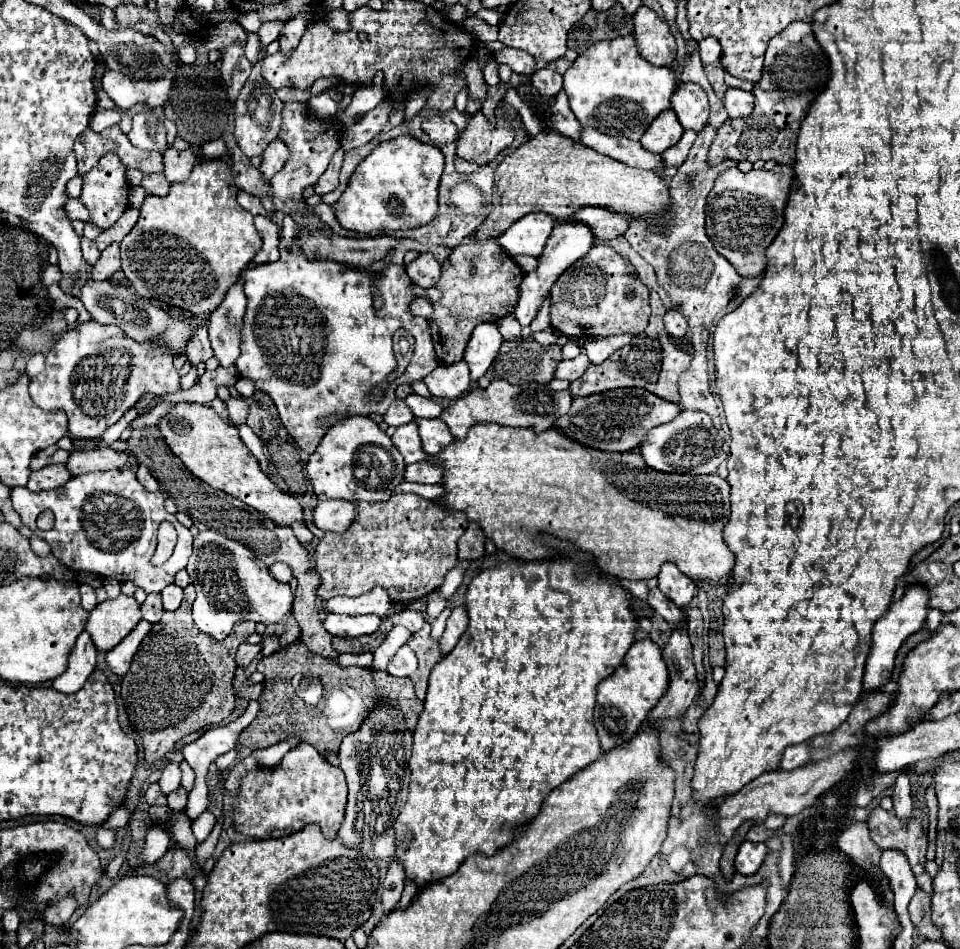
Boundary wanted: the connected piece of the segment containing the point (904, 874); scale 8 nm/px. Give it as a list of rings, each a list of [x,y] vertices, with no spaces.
[[[895,849],[883,851],[881,869],[887,875],[891,889],[895,893],[895,911],[897,911],[903,927],[911,927],[907,905],[909,905],[915,889],[917,889],[917,881],[915,881],[911,867],[909,867],[907,857],[901,851],[895,851]]]

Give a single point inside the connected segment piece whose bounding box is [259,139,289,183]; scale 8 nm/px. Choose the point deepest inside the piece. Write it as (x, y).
(275, 155)

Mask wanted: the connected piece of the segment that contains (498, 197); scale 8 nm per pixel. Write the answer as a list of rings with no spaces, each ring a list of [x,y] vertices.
[[[549,129],[531,137],[499,163],[495,171],[493,211],[475,231],[475,237],[479,241],[495,239],[531,211],[543,211],[555,219],[569,219],[581,207],[605,207],[615,213],[631,215],[633,219],[643,219],[649,229],[655,229],[663,225],[663,215],[671,205],[669,185],[655,171],[623,165]]]

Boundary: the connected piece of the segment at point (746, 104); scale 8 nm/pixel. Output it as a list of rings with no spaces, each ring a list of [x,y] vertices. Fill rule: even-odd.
[[[727,89],[725,101],[723,101],[729,117],[749,117],[753,111],[753,95],[739,91],[739,89]]]

